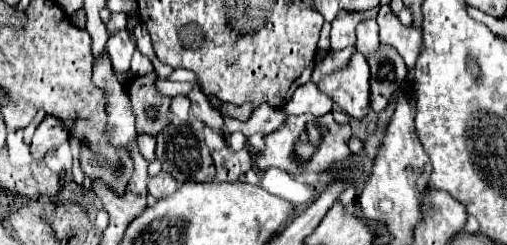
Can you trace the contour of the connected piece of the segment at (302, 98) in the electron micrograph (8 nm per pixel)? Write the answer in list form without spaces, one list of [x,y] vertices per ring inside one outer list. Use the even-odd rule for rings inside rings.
[[[308,81],[300,85],[292,99],[284,105],[284,111],[290,115],[300,115],[300,113],[312,113],[312,115],[326,115],[332,109],[332,99],[328,95],[322,95],[318,91],[318,85]]]

